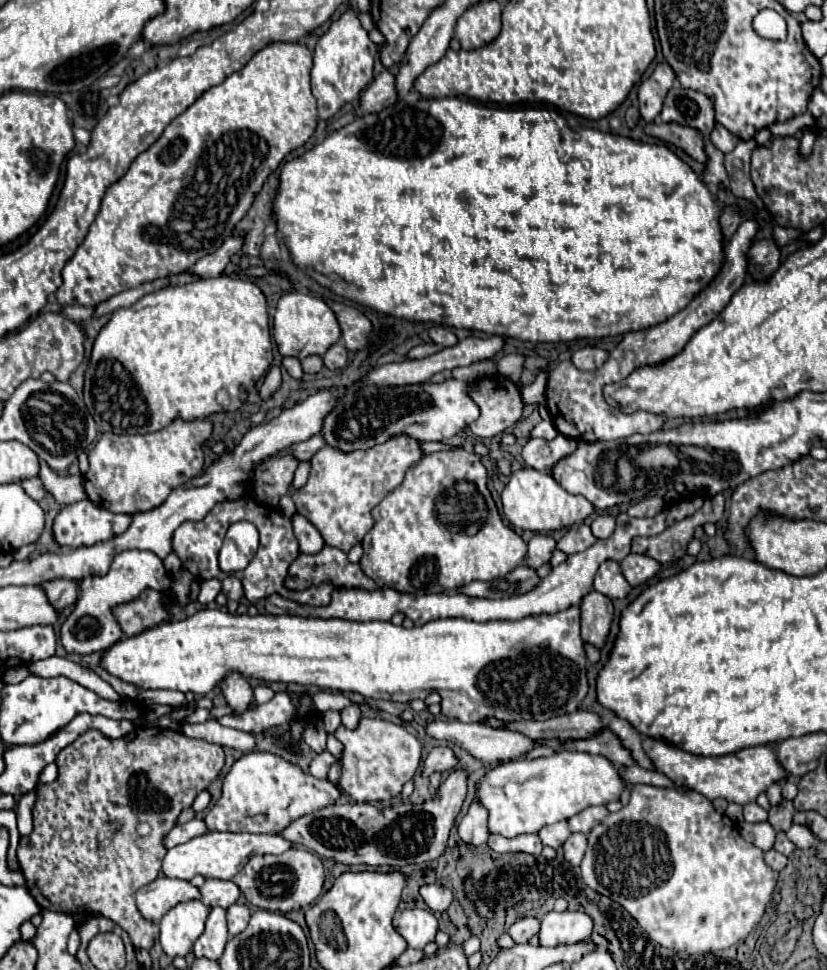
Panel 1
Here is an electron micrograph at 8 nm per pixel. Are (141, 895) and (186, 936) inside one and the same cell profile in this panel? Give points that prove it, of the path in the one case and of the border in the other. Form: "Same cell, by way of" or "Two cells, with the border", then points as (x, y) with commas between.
Two cells, with the border (159, 923), (160, 920), (172, 908), (174, 908), (174, 906), (176, 906), (176, 904), (181, 904), (182, 902), (189, 902), (190, 900), (200, 899)

